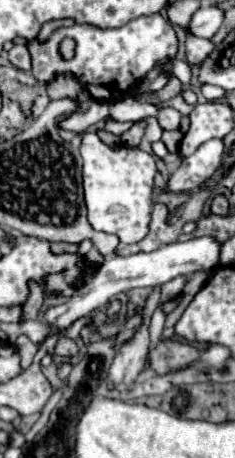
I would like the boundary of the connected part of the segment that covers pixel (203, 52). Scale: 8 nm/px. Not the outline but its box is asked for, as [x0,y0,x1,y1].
[186,33,216,65]

